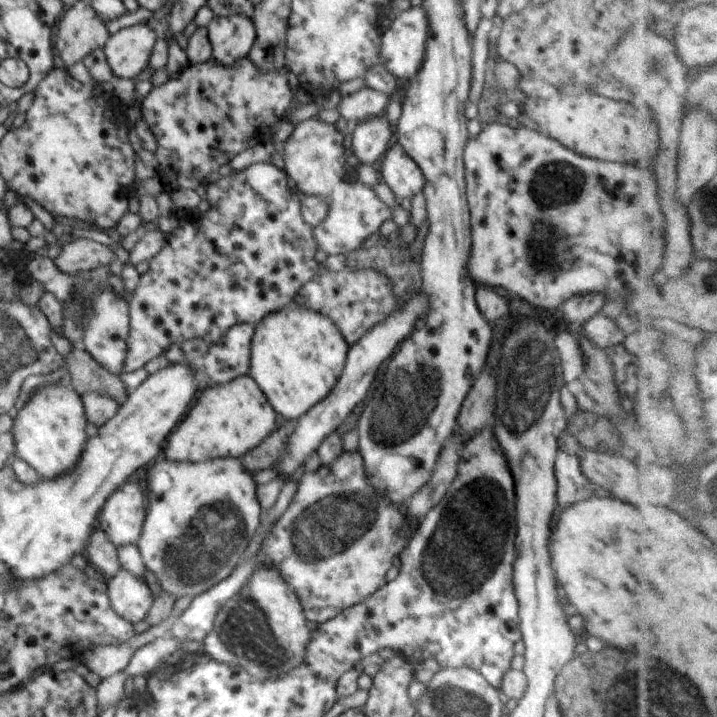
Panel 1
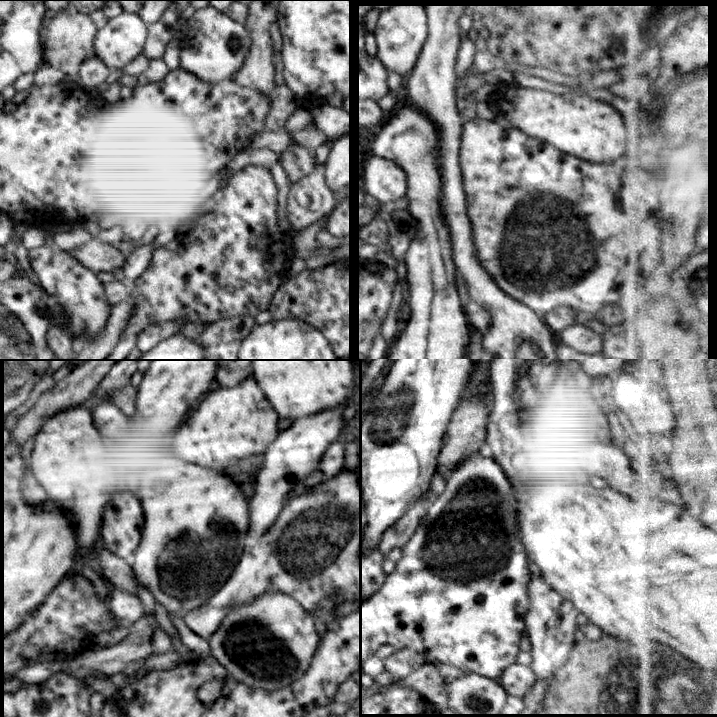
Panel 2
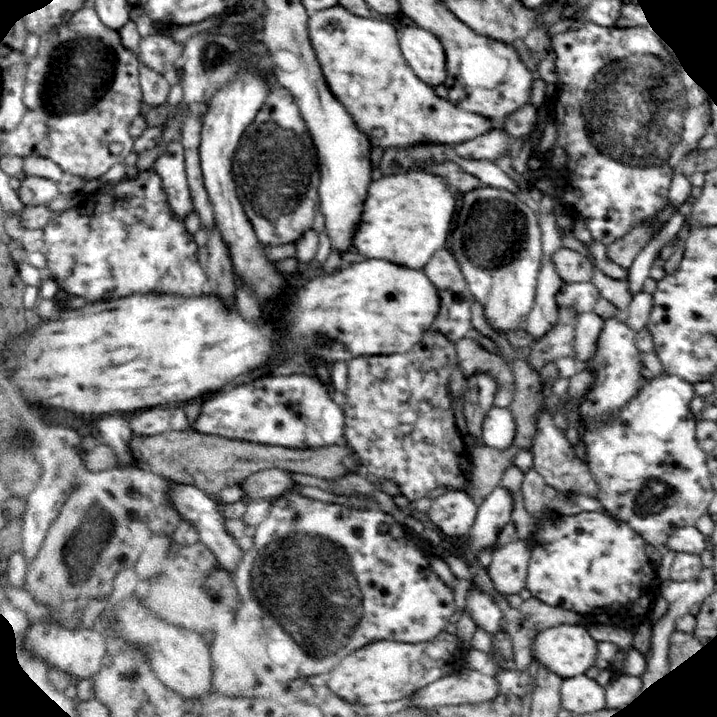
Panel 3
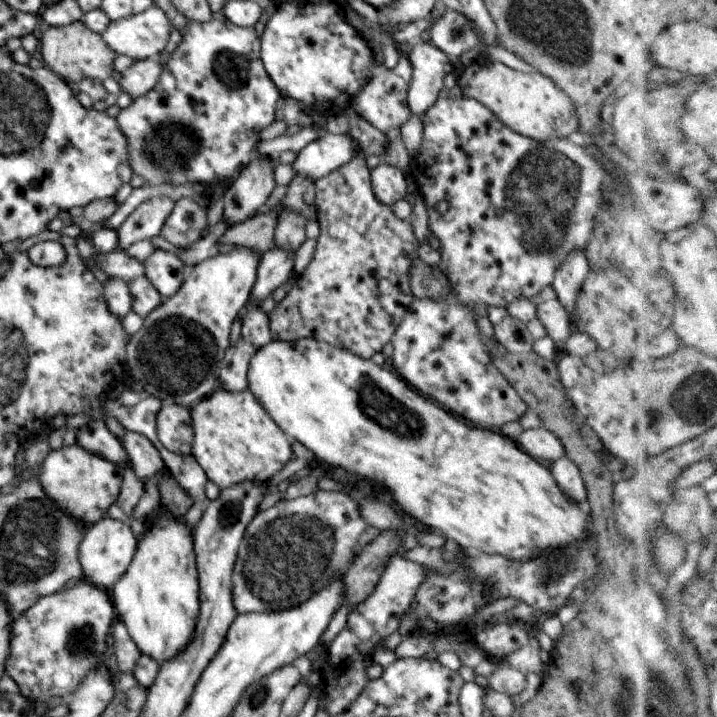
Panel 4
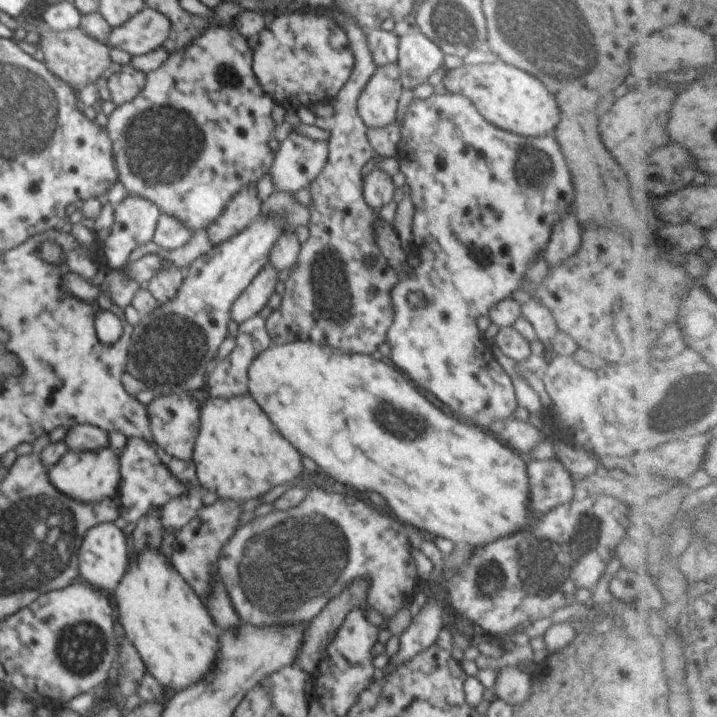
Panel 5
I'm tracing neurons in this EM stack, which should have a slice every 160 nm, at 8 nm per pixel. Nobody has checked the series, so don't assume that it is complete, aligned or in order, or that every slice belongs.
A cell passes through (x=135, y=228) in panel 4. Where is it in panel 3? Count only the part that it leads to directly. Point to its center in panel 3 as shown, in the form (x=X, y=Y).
(x=618, y=374)

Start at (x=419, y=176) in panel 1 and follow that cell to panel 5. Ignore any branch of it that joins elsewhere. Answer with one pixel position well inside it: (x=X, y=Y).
(x=379, y=190)

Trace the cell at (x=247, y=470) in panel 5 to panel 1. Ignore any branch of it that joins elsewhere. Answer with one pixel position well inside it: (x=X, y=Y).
(x=227, y=421)

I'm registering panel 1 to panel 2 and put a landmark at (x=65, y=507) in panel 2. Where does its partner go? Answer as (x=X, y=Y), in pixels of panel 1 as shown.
(x=61, y=505)

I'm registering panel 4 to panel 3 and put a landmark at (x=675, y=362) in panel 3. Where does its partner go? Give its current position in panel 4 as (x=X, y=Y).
(x=125, y=145)

